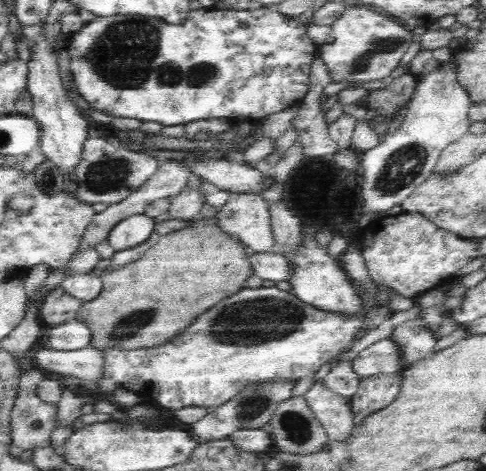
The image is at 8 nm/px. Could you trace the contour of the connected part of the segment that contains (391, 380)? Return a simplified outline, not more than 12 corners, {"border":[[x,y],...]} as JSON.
{"border":[[400,372],[361,380],[348,398],[353,421],[388,406],[398,394]]}

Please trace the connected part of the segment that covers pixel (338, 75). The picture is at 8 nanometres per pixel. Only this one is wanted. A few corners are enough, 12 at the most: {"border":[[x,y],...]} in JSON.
{"border":[[344,4],[318,49],[332,84],[382,80],[416,42],[391,16]]}

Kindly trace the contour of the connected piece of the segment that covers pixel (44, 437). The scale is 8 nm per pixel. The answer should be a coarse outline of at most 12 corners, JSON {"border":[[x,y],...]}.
{"border":[[33,368],[19,374],[11,437],[20,449],[48,445],[56,404],[42,402]]}

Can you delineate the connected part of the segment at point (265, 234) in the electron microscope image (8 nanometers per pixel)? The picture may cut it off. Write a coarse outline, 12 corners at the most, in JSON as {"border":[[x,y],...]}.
{"border":[[229,191],[215,225],[248,252],[275,250],[261,194]]}

